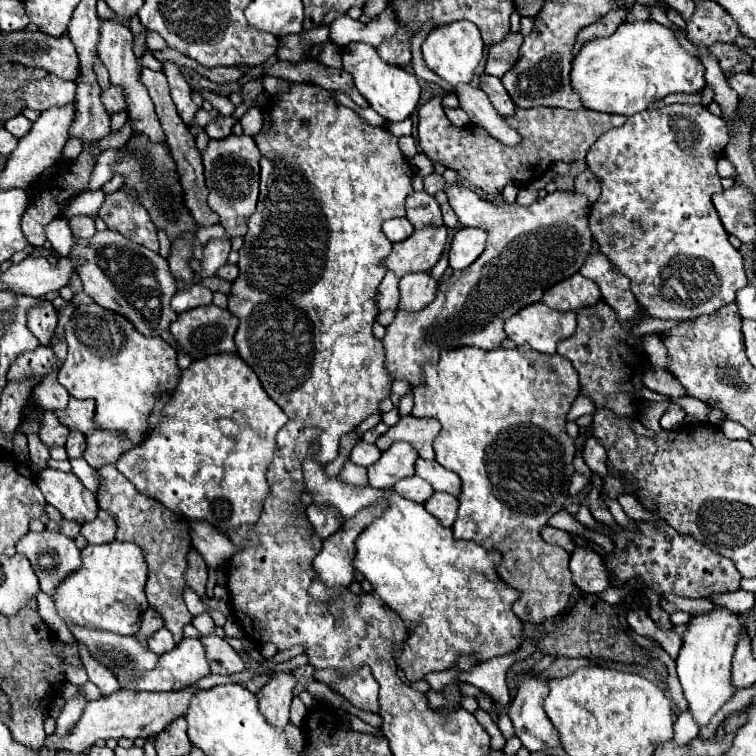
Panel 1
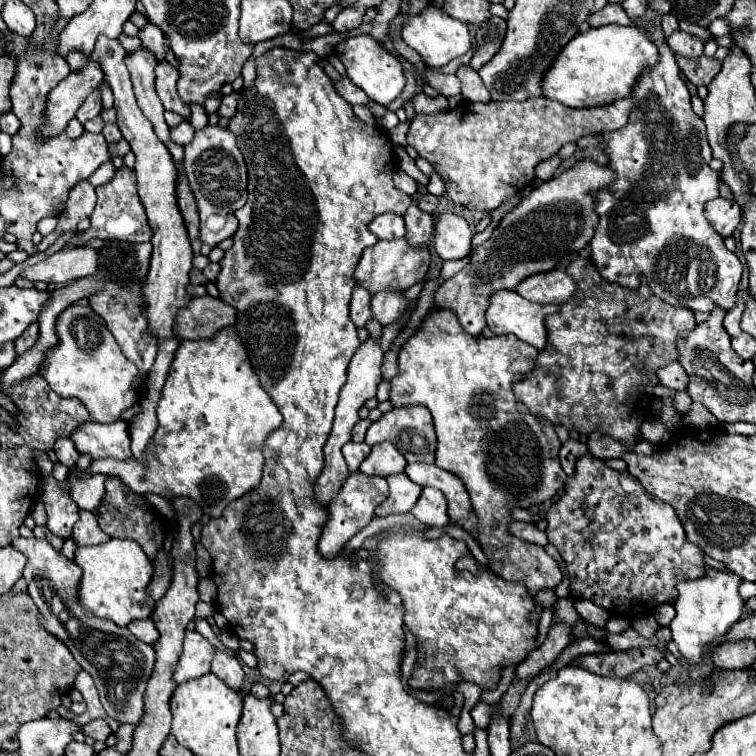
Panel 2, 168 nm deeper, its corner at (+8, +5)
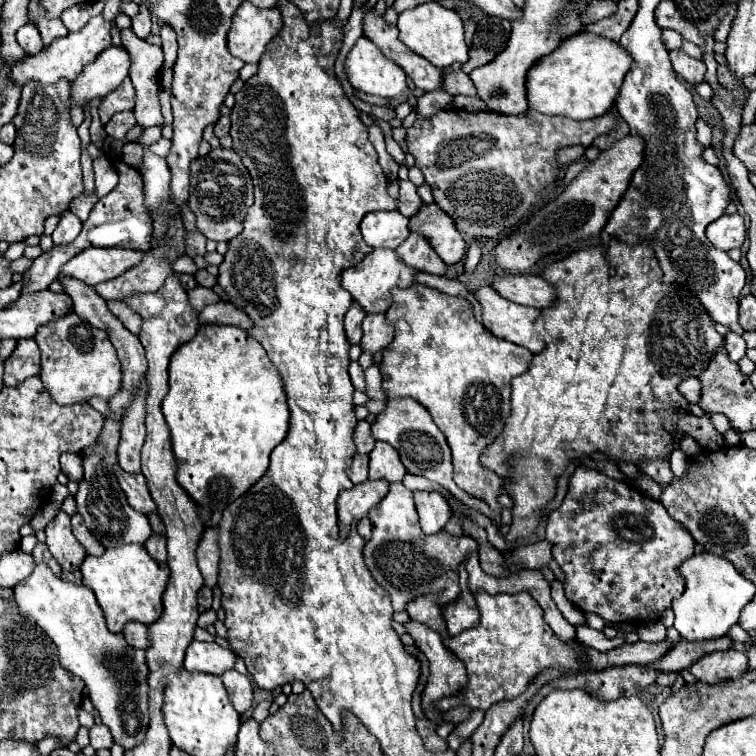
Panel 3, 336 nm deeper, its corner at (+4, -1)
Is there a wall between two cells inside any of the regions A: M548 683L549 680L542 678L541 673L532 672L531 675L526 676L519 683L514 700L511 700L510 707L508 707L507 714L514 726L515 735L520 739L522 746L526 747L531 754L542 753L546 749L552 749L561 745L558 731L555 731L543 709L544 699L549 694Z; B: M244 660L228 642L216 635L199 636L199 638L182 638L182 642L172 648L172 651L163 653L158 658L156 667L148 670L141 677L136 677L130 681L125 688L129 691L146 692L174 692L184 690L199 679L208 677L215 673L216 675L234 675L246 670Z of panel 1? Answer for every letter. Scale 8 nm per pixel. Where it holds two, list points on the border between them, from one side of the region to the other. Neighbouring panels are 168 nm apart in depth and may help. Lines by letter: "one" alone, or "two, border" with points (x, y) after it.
A: one
B: two, border (199, 638), (205, 649), (206, 660), (211, 671)

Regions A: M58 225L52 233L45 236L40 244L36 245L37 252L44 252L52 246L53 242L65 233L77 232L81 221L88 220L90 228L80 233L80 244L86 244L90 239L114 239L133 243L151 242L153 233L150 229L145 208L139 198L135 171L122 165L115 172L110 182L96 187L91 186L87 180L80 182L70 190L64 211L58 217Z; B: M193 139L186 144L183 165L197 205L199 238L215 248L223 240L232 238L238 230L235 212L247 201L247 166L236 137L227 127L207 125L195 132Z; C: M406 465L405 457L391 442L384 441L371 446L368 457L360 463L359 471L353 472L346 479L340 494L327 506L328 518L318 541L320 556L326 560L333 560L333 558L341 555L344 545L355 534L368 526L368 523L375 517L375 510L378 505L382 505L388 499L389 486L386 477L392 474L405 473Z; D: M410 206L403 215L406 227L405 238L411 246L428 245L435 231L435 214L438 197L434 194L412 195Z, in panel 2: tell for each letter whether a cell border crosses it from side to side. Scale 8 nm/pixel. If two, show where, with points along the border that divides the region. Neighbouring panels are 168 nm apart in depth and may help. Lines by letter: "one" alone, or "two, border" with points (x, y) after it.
A: two, border (95, 189), (96, 200), (88, 220)
B: one
C: two, border (359, 471), (367, 475), (381, 475), (385, 478)
D: two, border (413, 199), (422, 209), (433, 215)

